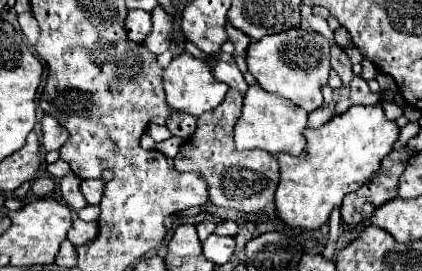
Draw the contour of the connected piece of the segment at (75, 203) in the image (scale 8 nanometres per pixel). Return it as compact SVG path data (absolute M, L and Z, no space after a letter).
M70 172L70 208L78 212L78 210L82 210L84 206L88 206L88 204L86 204L86 200L84 200L82 192L80 192L80 178Z

